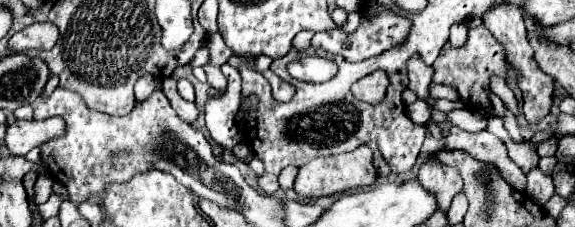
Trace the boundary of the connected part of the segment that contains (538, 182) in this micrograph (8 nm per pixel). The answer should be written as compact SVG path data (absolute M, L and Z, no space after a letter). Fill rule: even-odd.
M533 168L533 170L527 172L527 190L525 190L525 192L527 192L537 204L545 204L545 202L553 196L555 188L553 188L551 178L537 176L537 168Z

